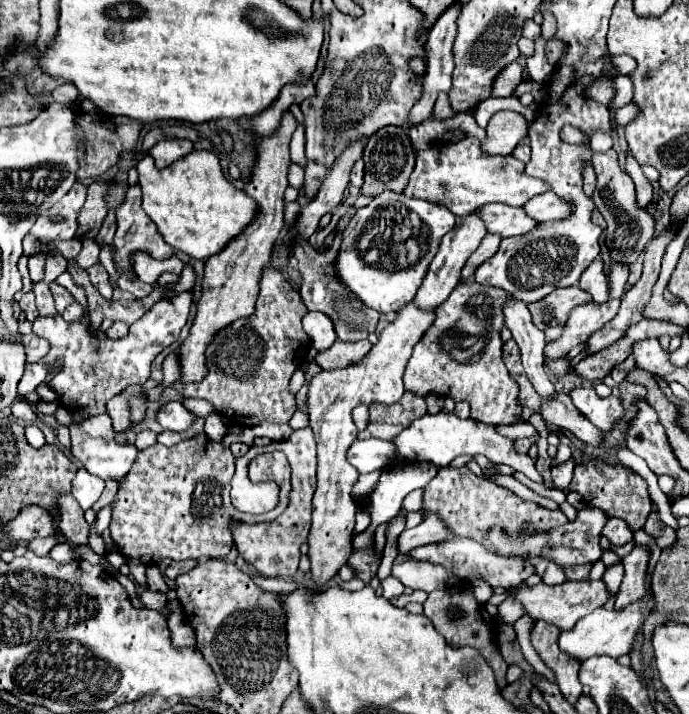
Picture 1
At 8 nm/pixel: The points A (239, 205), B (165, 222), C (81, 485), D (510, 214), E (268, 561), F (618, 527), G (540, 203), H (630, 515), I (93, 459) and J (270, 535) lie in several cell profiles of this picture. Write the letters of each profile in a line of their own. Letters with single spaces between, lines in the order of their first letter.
A B
C
D
E J
F
G
H
I

